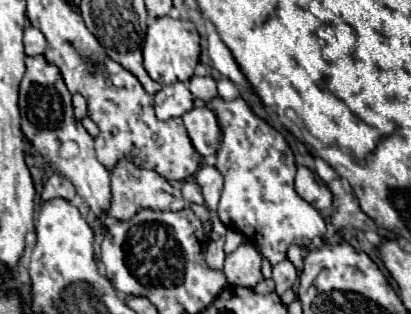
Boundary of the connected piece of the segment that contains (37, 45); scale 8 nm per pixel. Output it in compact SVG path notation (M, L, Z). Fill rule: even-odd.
M27 25L23 35L23 45L25 45L25 55L41 55L47 47L47 41L39 29Z

